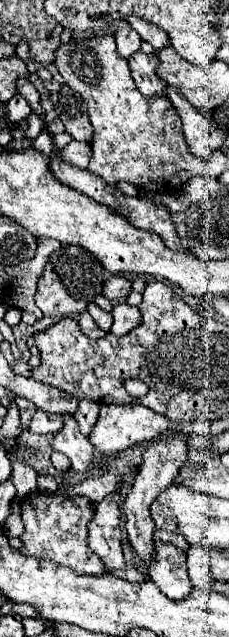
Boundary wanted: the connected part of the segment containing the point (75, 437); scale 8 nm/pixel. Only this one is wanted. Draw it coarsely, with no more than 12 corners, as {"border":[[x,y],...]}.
{"border":[[73,416],[51,438],[51,448],[87,472],[93,460],[91,442],[79,432]]}

